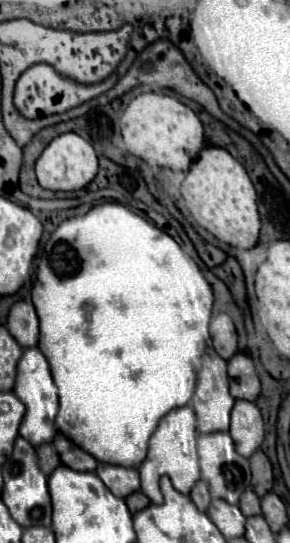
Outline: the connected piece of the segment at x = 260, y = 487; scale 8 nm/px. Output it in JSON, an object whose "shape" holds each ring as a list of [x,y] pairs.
{"shape":[[[256,451],[250,457],[252,465],[252,485],[258,497],[264,497],[272,489],[272,465],[262,451]]]}

